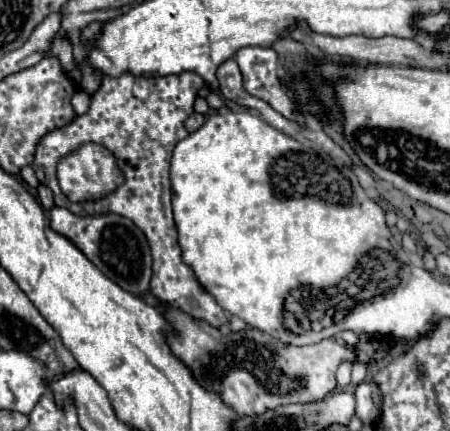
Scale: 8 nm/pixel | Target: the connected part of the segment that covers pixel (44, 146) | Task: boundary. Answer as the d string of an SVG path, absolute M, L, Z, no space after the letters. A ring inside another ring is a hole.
M181 72L161 78L139 78L133 74L123 74L121 78L103 76L97 92L91 94L91 106L83 116L77 116L71 124L47 132L35 152L33 170L41 184L45 184L55 198L55 206L63 206L79 216L101 216L101 214L119 214L131 218L135 226L147 236L151 254L153 254L153 294L185 314L205 320L215 328L221 328L229 322L225 310L217 300L199 284L189 264L181 258L179 234L173 220L171 208L171 182L169 182L169 162L175 144L181 138L187 138L183 126L185 118L193 114L193 102L197 92L205 86L205 80L195 72ZM83 144L101 144L113 152L117 168L123 174L123 184L117 186L111 194L99 198L97 202L71 202L59 182L57 182L57 164L61 158L77 152Z

